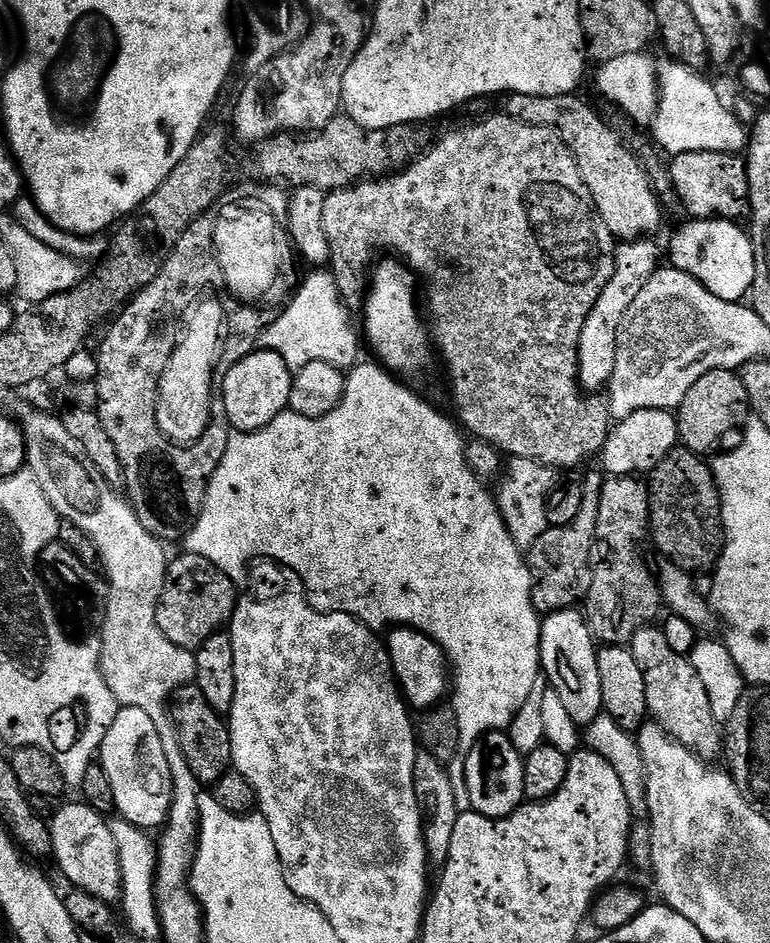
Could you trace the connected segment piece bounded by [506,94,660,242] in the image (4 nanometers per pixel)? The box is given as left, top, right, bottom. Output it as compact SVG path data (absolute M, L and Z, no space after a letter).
M573 94L570 96L513 96L509 95L508 108L506 108L506 115L510 118L514 118L518 122L526 122L530 126L538 126L539 128L548 128L551 132L555 132L559 136L560 141L567 146L572 152L572 157L576 160L576 168L580 171L580 177L584 179L584 185L588 187L588 194L592 198L592 207L602 225L603 231L608 232L612 236L617 236L617 241L627 242L630 240L642 240L651 237L652 232L656 232L660 228L660 202L658 199L658 194L651 184L650 178L648 180L647 176L644 174L643 168L640 166L639 162L636 161L635 156L628 150L627 146L611 132L610 129L604 125L603 120L588 106L587 102L584 100L579 100L579 95Z

